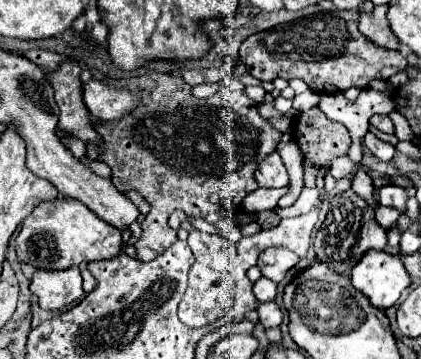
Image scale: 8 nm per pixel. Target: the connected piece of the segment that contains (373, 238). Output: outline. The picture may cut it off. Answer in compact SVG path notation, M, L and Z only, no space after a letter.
M348 189L330 199L330 211L326 215L326 221L316 233L314 247L316 247L316 257L320 261L328 263L334 271L350 277L350 271L354 263L358 263L360 255L364 255L368 249L386 247L386 231L376 223L374 209L352 189Z

